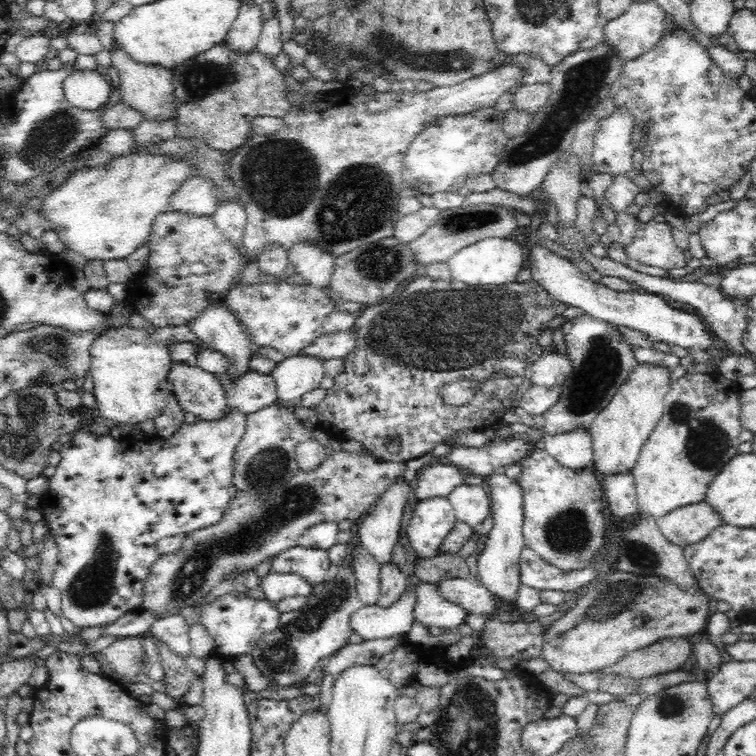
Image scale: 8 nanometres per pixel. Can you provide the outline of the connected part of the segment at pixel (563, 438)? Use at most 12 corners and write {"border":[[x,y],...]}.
{"border":[[588,429],[544,436],[541,445],[566,468],[593,466]]}

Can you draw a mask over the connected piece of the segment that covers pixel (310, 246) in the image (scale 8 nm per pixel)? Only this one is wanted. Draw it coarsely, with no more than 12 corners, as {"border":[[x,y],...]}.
{"border":[[317,243],[288,250],[289,271],[328,290],[336,257]]}

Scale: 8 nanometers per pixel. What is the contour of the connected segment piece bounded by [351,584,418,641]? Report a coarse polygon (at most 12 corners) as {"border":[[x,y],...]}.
{"border":[[416,586],[388,608],[351,614],[363,641],[402,637],[415,621]]}

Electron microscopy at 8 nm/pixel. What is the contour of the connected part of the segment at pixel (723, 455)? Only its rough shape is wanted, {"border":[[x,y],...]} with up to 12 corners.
{"border":[[686,373],[632,470],[642,513],[704,500],[741,442],[740,393]]}

